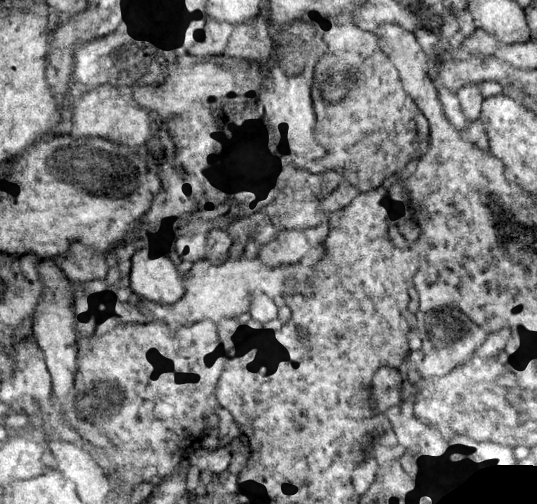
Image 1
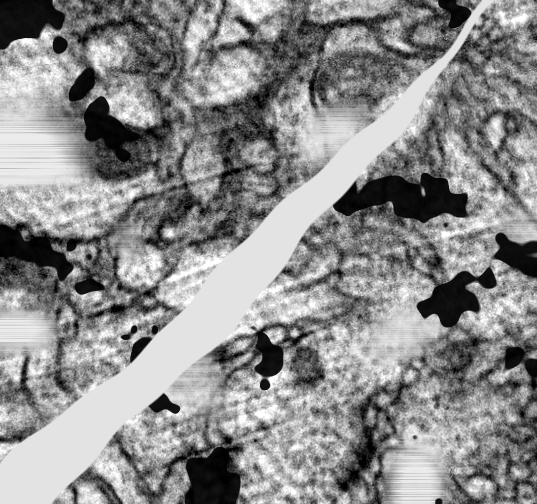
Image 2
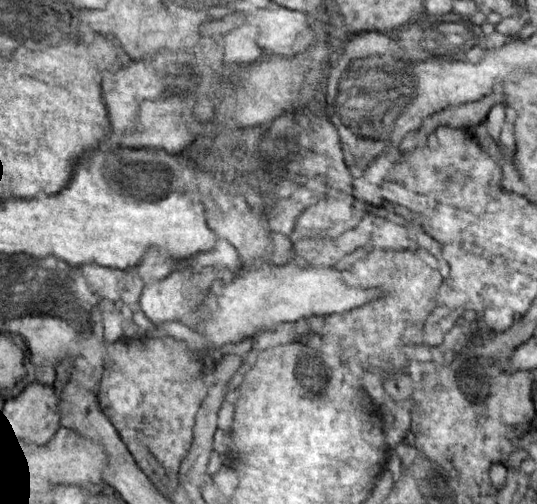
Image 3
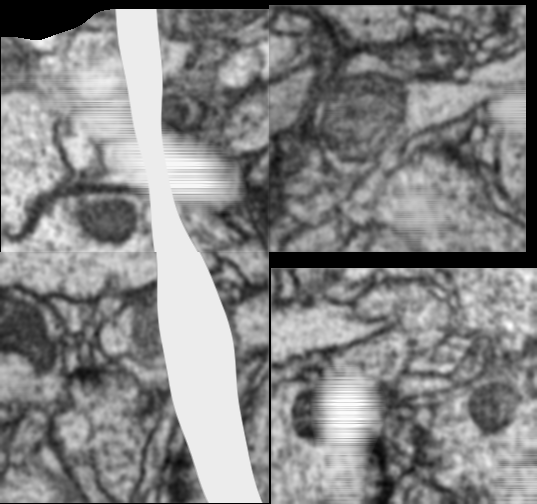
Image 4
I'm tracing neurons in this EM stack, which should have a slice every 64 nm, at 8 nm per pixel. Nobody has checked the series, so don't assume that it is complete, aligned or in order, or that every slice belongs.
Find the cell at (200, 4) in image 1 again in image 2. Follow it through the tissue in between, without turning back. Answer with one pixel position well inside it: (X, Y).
(204, 20)

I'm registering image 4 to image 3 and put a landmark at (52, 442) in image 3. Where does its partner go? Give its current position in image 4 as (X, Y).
(1, 480)

